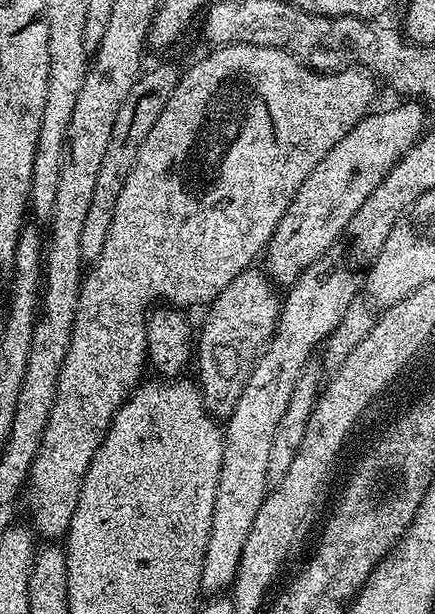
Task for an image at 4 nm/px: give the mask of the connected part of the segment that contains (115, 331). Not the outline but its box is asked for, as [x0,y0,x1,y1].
[23,44,378,542]

